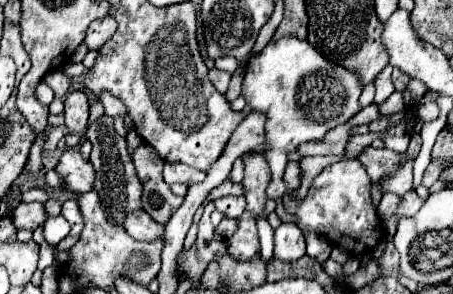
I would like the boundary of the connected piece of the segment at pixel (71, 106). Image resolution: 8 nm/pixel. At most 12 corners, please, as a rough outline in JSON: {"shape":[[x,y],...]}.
{"shape":[[83,90],[65,100],[65,126],[83,134],[89,118],[89,98]]}

